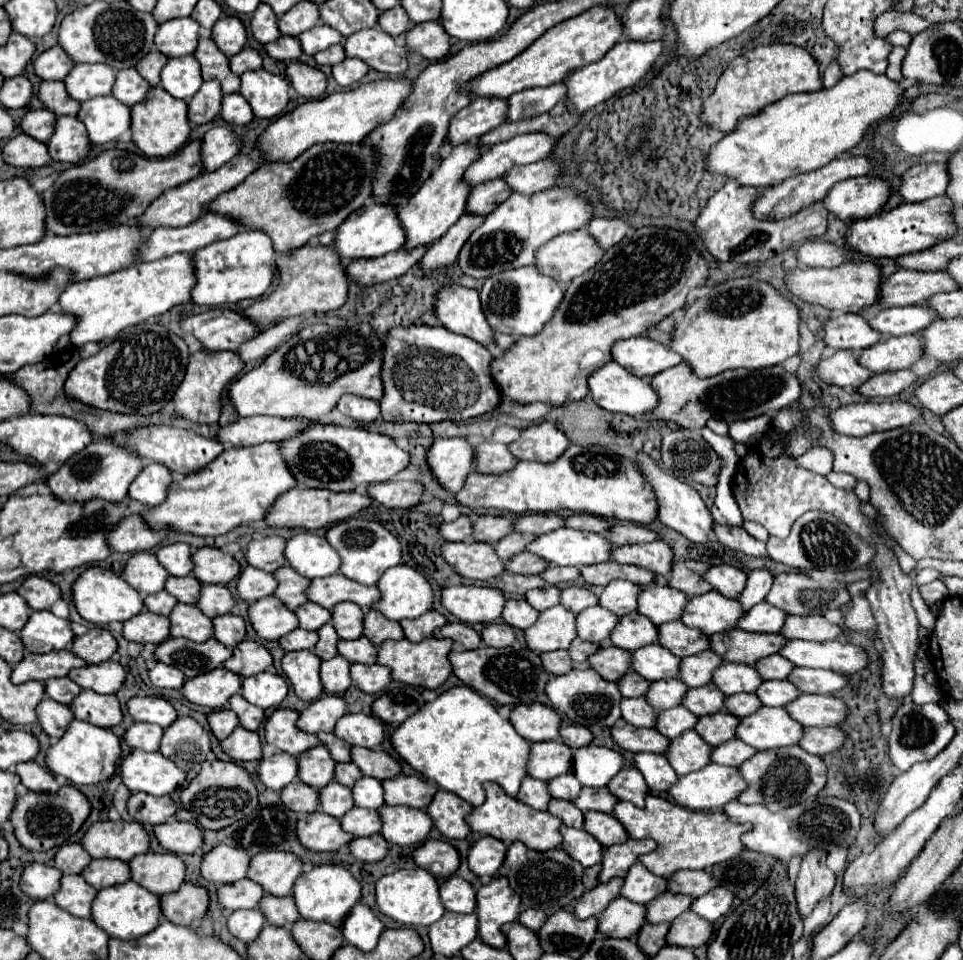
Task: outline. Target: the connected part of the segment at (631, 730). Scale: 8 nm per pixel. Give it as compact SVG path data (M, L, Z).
M614 726L612 730L612 738L614 742L628 752L656 752L656 754L664 754L666 746L668 746L668 738L664 738L662 734L658 734L654 728L636 728L636 726Z

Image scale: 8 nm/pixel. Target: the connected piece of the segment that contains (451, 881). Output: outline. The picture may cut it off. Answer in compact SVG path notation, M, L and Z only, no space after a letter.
M456 874L440 884L440 900L448 912L456 914L472 914L476 908L476 892L472 890L472 884Z

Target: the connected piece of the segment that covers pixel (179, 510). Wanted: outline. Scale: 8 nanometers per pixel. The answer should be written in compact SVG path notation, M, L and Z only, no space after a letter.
M264 442L246 448L226 448L208 470L192 474L192 478L176 480L166 502L144 512L152 528L172 528L198 536L220 536L240 524L250 524L266 518L276 498L296 488L296 478L282 456L278 442Z

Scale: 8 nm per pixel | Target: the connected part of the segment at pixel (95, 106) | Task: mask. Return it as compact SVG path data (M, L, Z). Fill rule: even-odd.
M112 96L82 102L78 118L84 122L92 146L108 144L130 128L130 108Z

